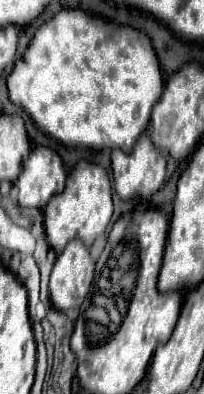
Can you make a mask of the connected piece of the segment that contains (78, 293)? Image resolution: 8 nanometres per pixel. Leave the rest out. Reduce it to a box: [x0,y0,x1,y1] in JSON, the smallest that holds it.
[50,239,94,313]

